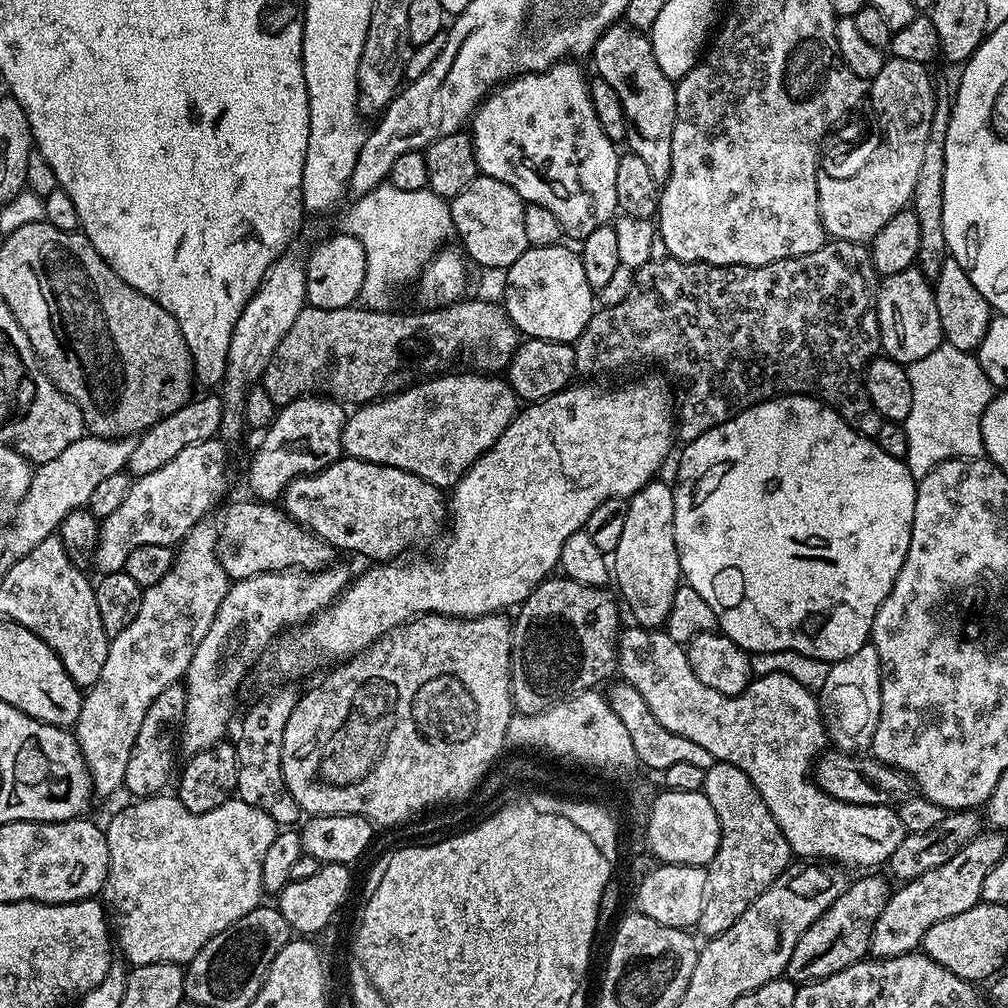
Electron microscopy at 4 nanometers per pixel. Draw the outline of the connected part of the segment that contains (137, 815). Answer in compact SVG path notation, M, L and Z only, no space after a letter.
M168 795L128 802L132 804L114 813L112 821L106 824L110 866L102 903L115 947L132 966L158 962L187 966L214 934L222 934L238 918L261 907L260 896L265 895L264 859L278 831L274 818L239 798L203 814L194 814L182 806L179 795Z

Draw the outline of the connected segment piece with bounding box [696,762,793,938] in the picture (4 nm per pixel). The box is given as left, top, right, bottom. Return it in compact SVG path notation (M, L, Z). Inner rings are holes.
M713 762L704 770L702 791L710 798L710 806L714 806L720 823L718 854L706 865L706 898L702 918L696 923L701 937L711 938L730 930L746 914L750 905L789 868L793 854L782 830L778 830L778 822L766 810L766 802L762 802L750 778L738 766Z

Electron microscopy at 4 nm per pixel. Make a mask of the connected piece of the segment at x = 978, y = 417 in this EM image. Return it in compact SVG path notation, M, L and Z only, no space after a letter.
M942 343L938 350L926 354L926 358L918 358L907 369L912 401L910 414L902 422L906 434L903 461L912 477L919 481L943 460L983 457L982 414L992 400L994 386L975 355Z

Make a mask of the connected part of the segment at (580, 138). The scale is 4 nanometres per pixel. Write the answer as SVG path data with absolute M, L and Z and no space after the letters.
M561 62L545 72L525 72L492 89L470 117L470 135L476 167L483 175L506 182L529 204L546 206L558 218L565 237L573 236L576 242L583 242L598 226L617 215L615 182L621 153L616 152L617 145L598 122L589 77L584 77L576 64L579 63Z

